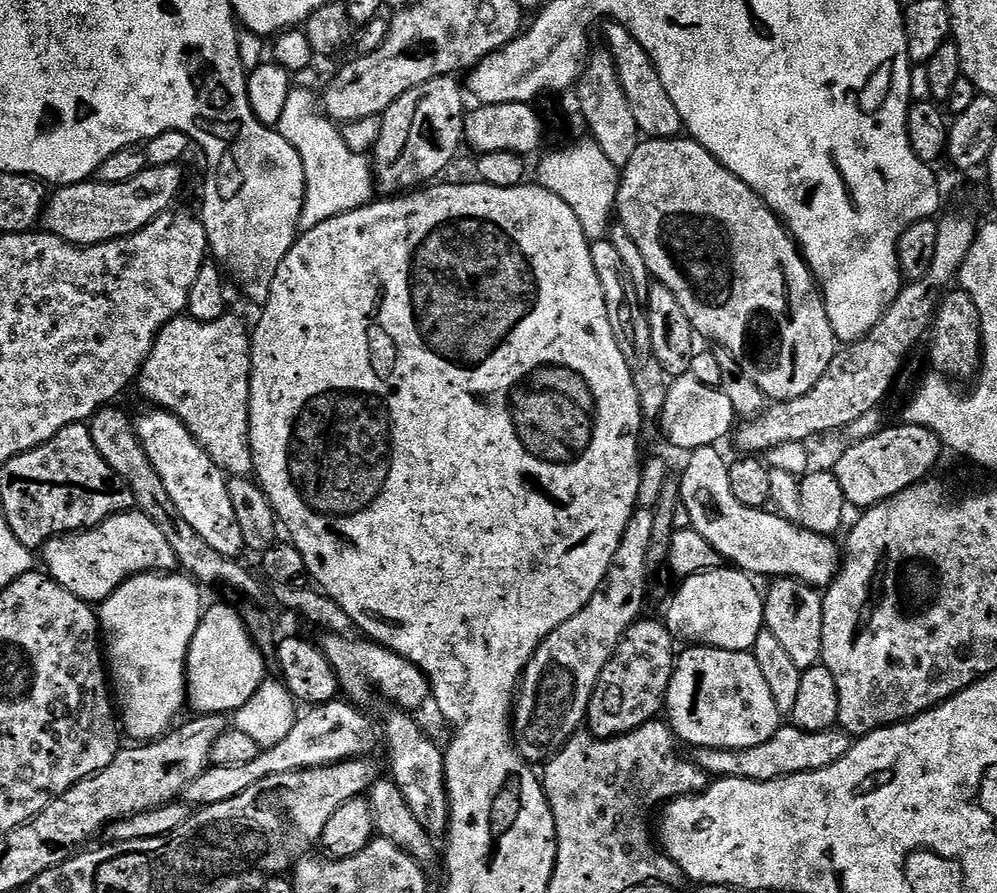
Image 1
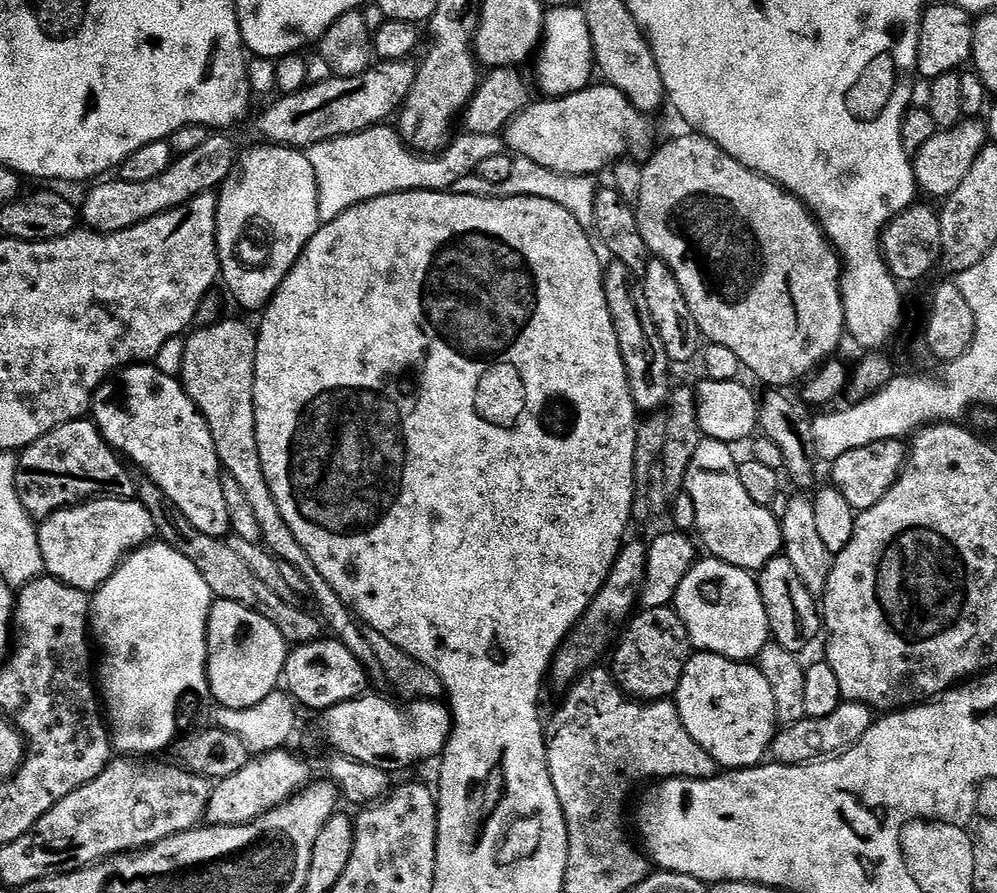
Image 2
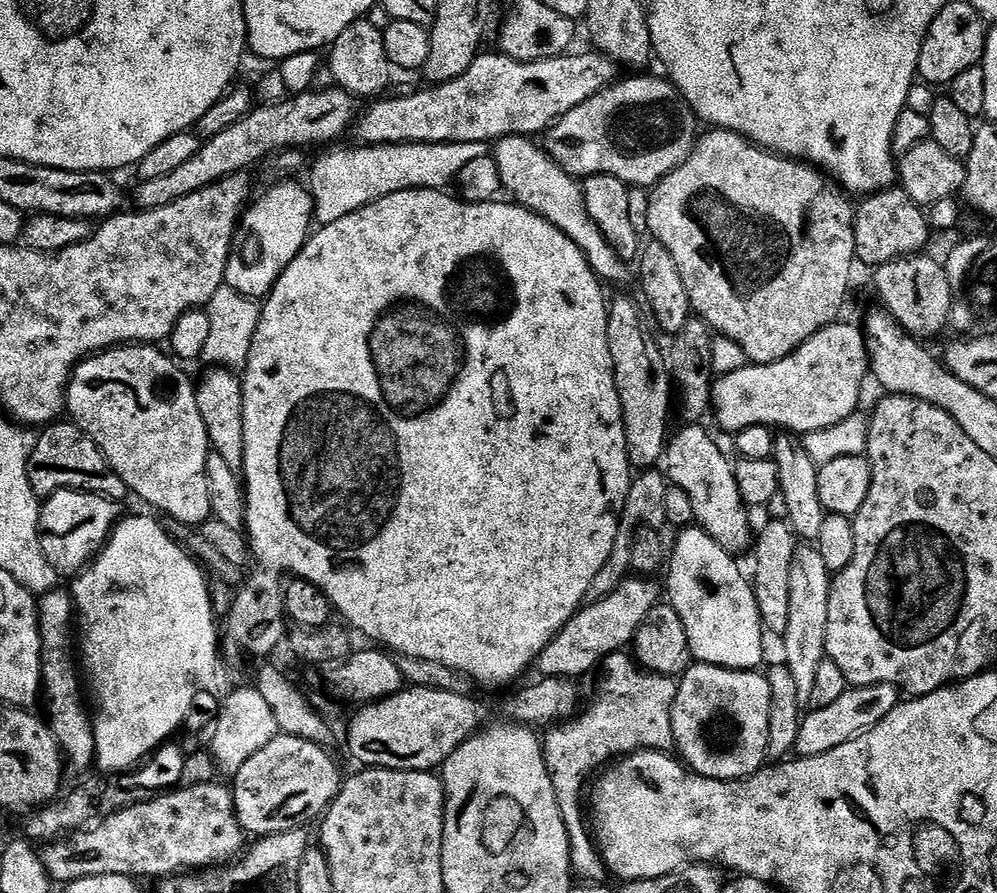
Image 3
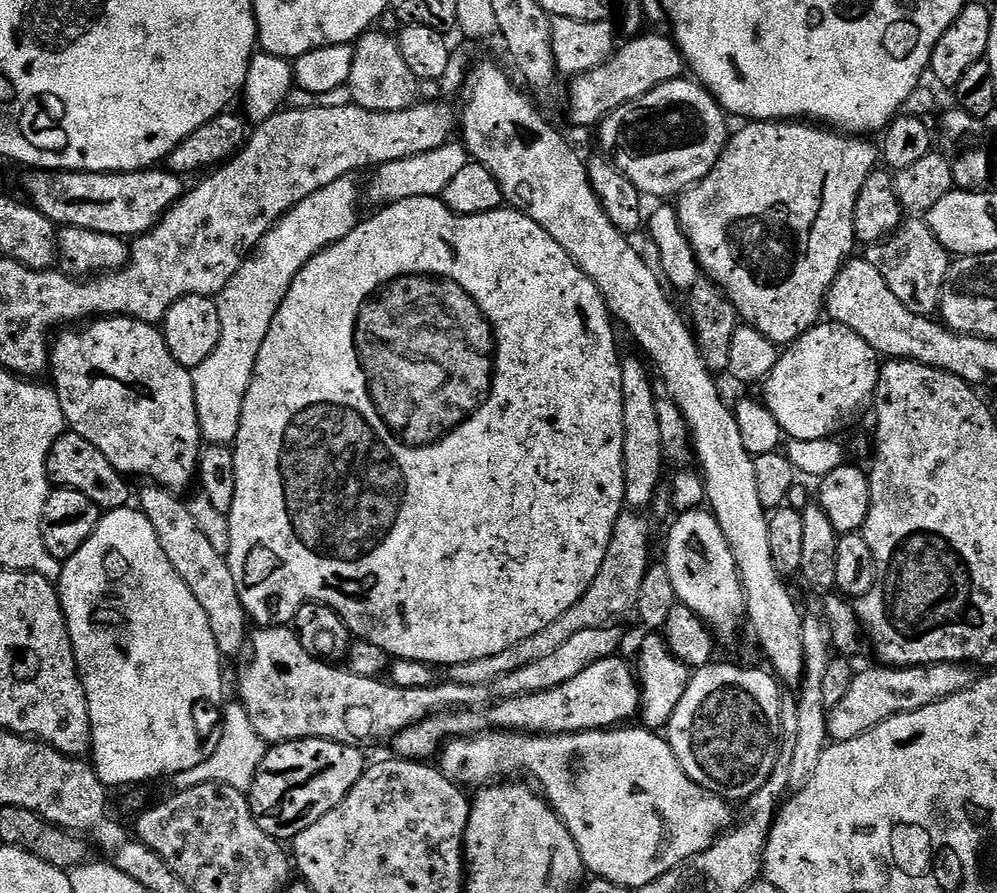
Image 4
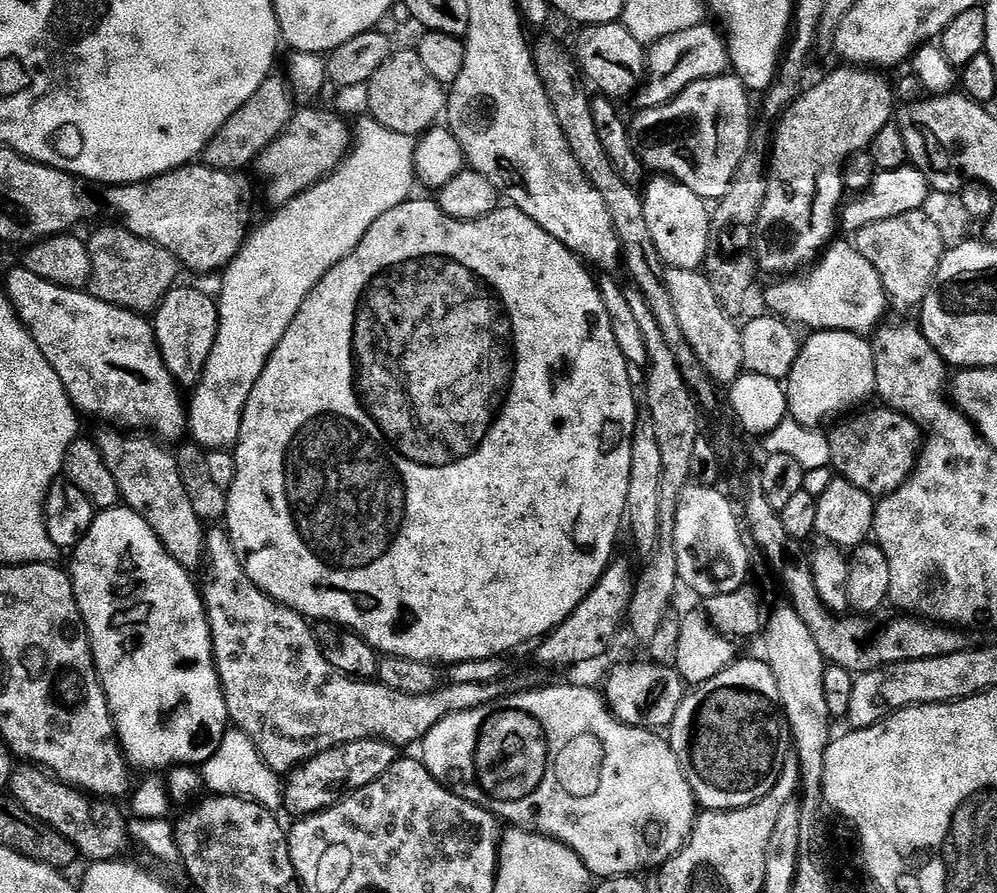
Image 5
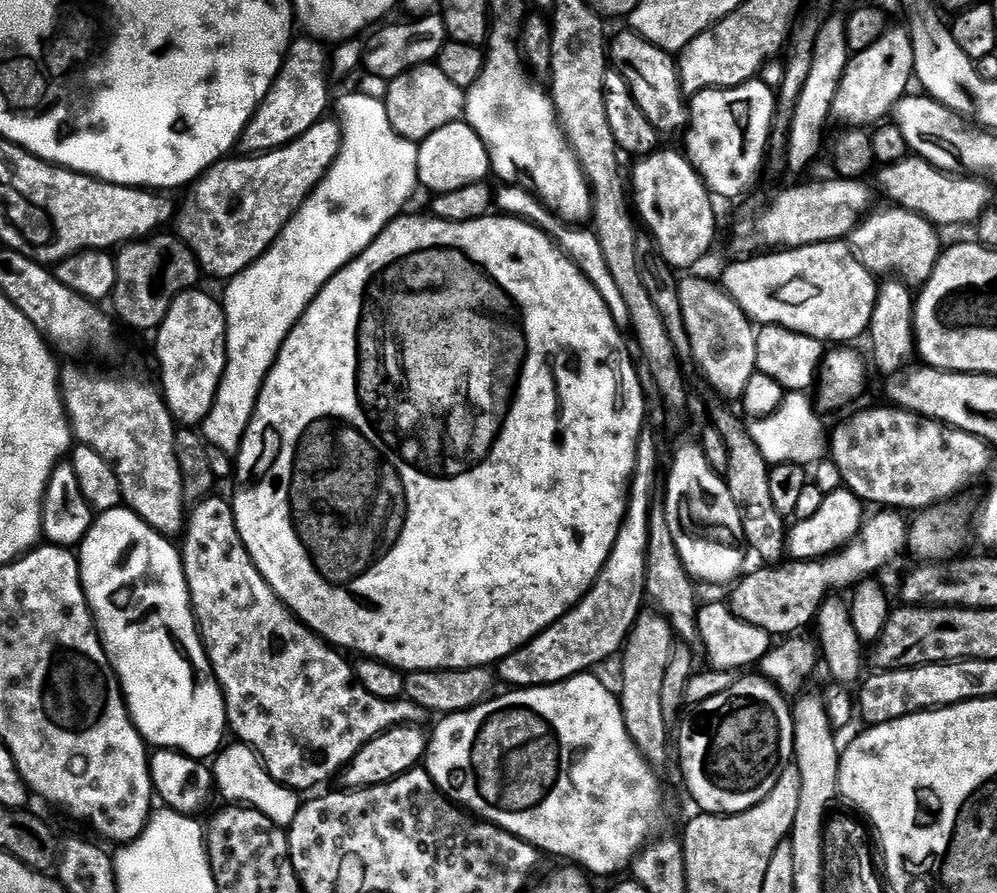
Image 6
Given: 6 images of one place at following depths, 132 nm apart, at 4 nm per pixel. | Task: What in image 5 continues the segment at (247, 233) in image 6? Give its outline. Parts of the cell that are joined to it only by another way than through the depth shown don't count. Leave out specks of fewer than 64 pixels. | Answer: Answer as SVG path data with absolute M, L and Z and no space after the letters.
M193 162L183 168L175 168L142 184L121 184L107 189L108 204L116 211L121 225L129 228L135 236L154 242L165 248L185 269L192 272L216 272L228 267L240 252L246 239L248 216L244 213L244 188L239 175L214 170L203 162Z

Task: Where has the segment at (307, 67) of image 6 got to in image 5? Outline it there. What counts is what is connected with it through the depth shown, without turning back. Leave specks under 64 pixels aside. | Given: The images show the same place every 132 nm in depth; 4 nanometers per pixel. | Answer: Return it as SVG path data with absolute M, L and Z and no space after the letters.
M273 74L268 77L266 82L262 82L260 89L232 115L230 122L226 122L226 126L222 126L222 130L218 130L218 134L214 134L214 138L204 147L202 153L203 163L214 170L222 170L233 174L239 173L241 171L239 168L246 167L251 160L252 163L259 161L261 154L284 133L284 129L292 122L294 99L289 85L283 79L280 81L278 76Z

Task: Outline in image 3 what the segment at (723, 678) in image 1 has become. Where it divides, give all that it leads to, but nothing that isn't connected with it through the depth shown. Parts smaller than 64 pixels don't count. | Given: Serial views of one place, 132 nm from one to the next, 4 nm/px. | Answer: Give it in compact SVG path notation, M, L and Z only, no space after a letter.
M693 663L676 685L672 725L679 759L698 776L744 780L765 767L770 719L770 682L760 670Z

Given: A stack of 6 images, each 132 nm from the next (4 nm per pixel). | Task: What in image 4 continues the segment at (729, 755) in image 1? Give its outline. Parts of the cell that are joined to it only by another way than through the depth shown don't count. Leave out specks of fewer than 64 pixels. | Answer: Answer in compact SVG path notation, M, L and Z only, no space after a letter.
M927 664L913 668L875 667L868 668L865 672L857 671L850 682L850 690L846 690L846 698L842 698L842 702L838 702L838 706L834 706L827 713L827 735L833 741L858 738L863 732L869 732L874 726L886 722L891 716L922 710L922 706L930 706L934 702L945 700L966 690L978 679L977 673L972 673L975 671L967 664Z

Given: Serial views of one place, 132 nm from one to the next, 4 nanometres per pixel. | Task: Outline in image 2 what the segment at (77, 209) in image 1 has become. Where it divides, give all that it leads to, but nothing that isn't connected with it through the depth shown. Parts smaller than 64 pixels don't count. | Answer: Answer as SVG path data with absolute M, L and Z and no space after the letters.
M212 134L209 135L209 138L206 142L202 143L202 146L197 148L196 150L191 151L190 153L186 154L185 156L173 159L172 165L168 167L166 170L166 174L158 174L158 178L153 178L151 182L126 182L125 180L119 178L113 178L113 180L105 179L103 182L105 184L97 183L95 186L97 188L92 188L88 192L88 197L84 200L84 208L82 204L82 220L84 220L89 229L94 232L121 232L122 230L126 230L130 226L138 226L142 222L146 222L150 218L154 218L158 214L162 214L163 212L169 212L171 208L177 208L178 206L182 206L186 202L190 202L196 196L202 195L204 192L212 192L213 190L219 189L220 185L223 184L225 178L227 178L231 173L232 169L236 167L236 161L238 159L238 147L236 148L236 144L234 141L228 137L228 134Z

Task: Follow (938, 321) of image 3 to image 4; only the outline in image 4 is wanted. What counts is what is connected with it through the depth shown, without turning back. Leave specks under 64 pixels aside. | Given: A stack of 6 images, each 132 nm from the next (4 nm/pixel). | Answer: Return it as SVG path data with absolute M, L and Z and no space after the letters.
M905 219L887 240L871 245L866 256L880 271L886 286L894 290L894 298L898 298L906 310L931 317L939 309L940 291L948 273L950 255L923 219Z

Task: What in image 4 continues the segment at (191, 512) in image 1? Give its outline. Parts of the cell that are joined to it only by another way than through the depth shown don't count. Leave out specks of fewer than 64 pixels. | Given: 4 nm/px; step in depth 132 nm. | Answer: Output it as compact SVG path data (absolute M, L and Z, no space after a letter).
M109 316L107 318L97 318L87 325L85 332L80 330L64 330L55 337L50 348L50 377L51 383L56 390L58 402L62 402L62 414L64 423L73 432L77 432L86 442L98 446L102 454L110 462L110 466L117 468L125 477L149 476L148 480L153 485L159 485L168 489L169 492L180 494L188 483L195 481L198 476L198 465L202 451L202 437L200 434L200 423L196 413L196 399L194 398L194 386L192 385L192 374L187 368L183 368L170 354L170 350L164 341L164 333L157 325L143 324L140 320L132 320L129 316Z

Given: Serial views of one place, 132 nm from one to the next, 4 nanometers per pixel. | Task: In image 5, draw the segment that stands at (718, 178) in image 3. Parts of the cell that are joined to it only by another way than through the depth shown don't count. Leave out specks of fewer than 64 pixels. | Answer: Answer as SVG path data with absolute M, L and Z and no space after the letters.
M856 66L840 67L844 68L822 77L809 92L808 89L801 91L775 125L774 135L770 140L770 163L766 168L764 201L754 223L754 261L761 273L792 274L795 273L792 272L795 268L807 269L829 247L836 228L838 232L838 217L846 200L844 163L851 156L858 155L863 148L864 151L871 149L872 139L878 134L878 130L893 123L893 85L888 85L880 77L883 75L875 74L873 71L861 70Z

